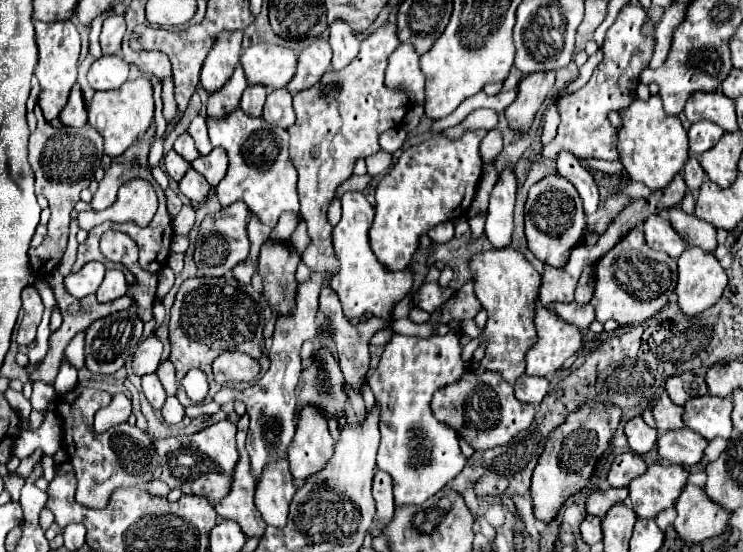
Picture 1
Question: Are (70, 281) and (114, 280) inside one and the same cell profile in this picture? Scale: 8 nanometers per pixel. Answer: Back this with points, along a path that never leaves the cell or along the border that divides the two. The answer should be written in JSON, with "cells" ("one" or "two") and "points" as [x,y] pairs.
{"cells":"two","points":[[96,295],[97,290],[101,285],[101,282],[105,278],[107,269]]}

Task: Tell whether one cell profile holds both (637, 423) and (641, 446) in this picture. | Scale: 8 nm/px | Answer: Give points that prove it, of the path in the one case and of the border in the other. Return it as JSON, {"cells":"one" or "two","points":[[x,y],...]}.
{"cells":"one","points":[[636,435]]}

